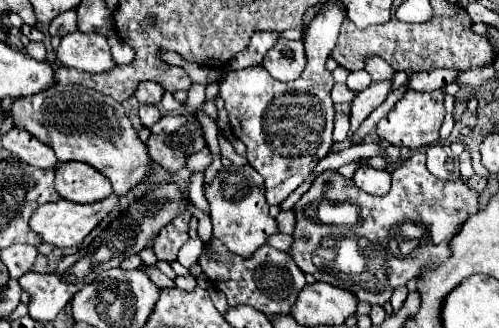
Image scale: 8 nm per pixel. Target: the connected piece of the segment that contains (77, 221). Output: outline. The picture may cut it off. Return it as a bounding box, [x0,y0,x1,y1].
[30,193,118,247]

